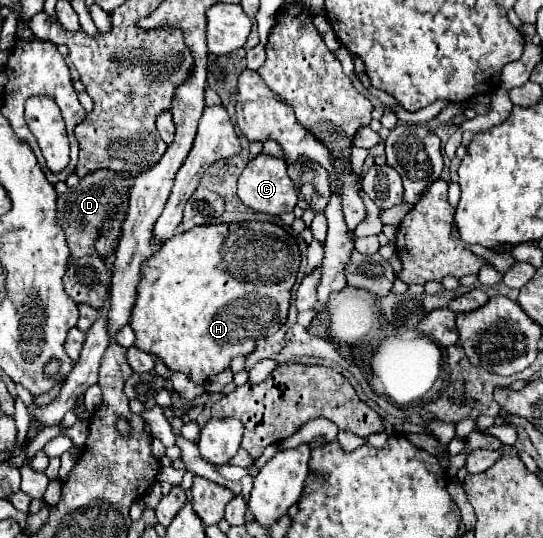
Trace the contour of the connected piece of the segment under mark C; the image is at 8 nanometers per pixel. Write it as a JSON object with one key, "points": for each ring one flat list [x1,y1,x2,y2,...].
{"points":[[259,154,257,158,253,158,245,170,239,176,239,198,245,206,249,206,251,210,257,212,267,212,267,214,281,214,281,212,291,212,297,204,297,192,295,186,287,174,287,164,283,158,273,158,267,154]]}

